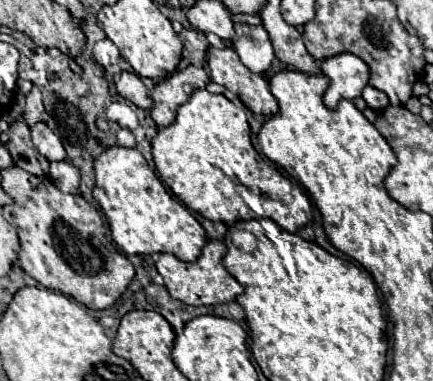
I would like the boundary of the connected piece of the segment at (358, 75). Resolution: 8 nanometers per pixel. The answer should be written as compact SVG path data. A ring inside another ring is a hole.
M348 52L322 60L320 70L324 76L330 78L330 86L324 94L324 104L330 110L336 110L342 98L346 100L358 98L364 86L368 84L368 74L370 74L366 62Z

